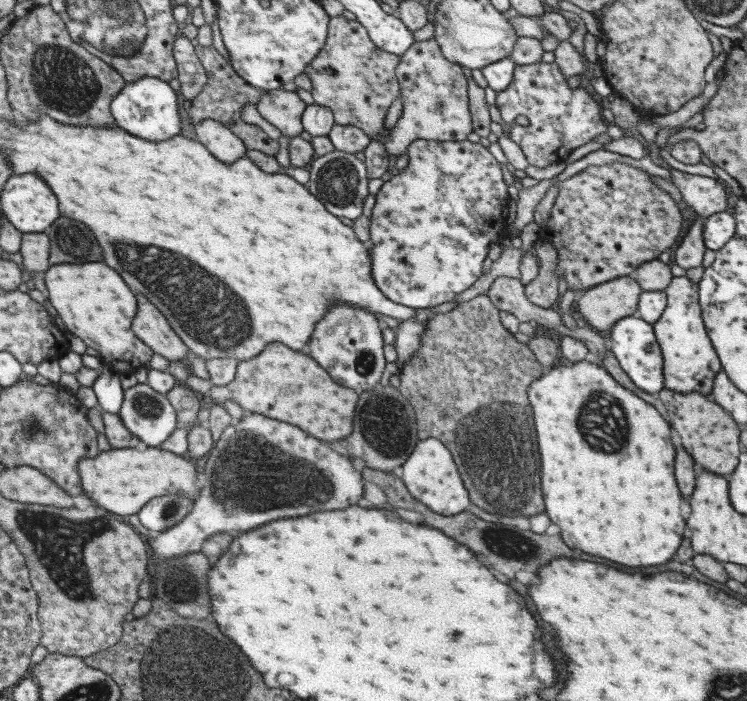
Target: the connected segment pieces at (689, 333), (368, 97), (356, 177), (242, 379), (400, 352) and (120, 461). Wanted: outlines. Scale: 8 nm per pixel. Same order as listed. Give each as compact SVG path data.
M685 275L673 276L663 290L666 294L665 308L652 324L652 329L663 359L663 389L679 394L697 392L701 396L709 397L714 377L721 370L721 366L702 321L697 289L697 283Z
M341 15L331 17L327 23L327 35L323 47L318 55L306 64L303 72L309 77L312 86L310 93L313 104L330 108L334 124L351 125L361 129L368 137L375 136L383 130L383 120L389 104L400 96L395 76L395 67L399 59L397 55L375 47L357 21L347 20Z
M334 150L329 154L319 156L309 166L307 182L303 186L315 197L329 214L354 220L361 216L363 200L367 193L367 176L365 176L365 165L353 154Z
M269 343L257 356L237 362L233 380L225 386L211 386L208 396L214 404L235 401L243 412L283 420L325 442L351 432L349 424L358 400L357 392L337 386L305 352L293 352L281 343Z
M413 319L400 321L394 331L393 346L396 352L394 361L397 371L401 371L402 366L412 359L414 352L420 347L420 338L423 336L426 324Z
M131 447L108 449L97 453L95 458L80 459L77 465L80 485L85 496L95 506L113 515L135 515L152 498L184 494L193 499L198 493L195 485L195 465L186 456L175 455L156 447Z

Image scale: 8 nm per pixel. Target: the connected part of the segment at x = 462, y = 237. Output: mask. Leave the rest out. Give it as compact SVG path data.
M414 140L407 145L407 165L395 174L390 180L385 181L375 195L375 202L369 217L369 238L373 247L369 250L371 261L371 276L375 286L389 299L397 304L411 308L431 308L439 306L443 302L449 302L452 298L469 288L477 277L482 273L481 264L487 258L487 247L491 242L500 243L505 237L505 215L501 208L508 202L507 183L510 180L507 170L479 143L467 141L436 141L436 140Z

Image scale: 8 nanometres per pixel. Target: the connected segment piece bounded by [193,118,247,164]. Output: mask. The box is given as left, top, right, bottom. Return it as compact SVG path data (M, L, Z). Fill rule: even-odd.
M209 118L193 122L196 140L199 141L212 157L231 164L246 153L246 147L228 128Z

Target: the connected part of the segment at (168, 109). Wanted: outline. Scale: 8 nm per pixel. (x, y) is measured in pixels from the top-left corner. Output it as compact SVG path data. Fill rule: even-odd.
M144 76L135 82L125 82L121 90L111 99L109 106L114 124L131 136L159 142L180 134L181 126L177 114L175 91L158 78Z

